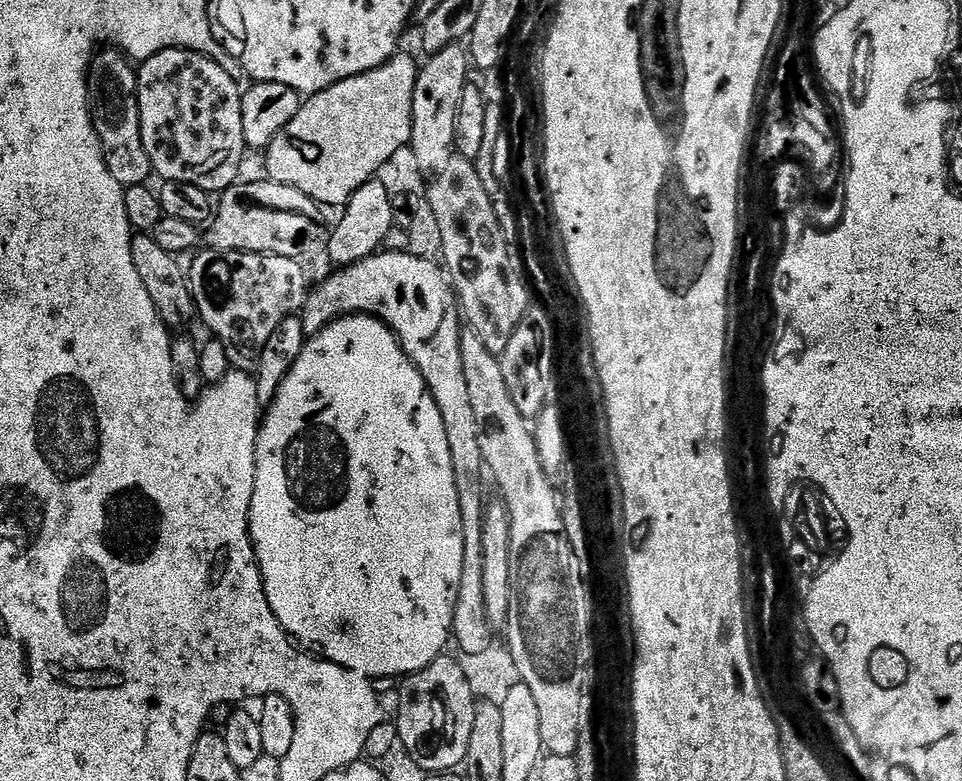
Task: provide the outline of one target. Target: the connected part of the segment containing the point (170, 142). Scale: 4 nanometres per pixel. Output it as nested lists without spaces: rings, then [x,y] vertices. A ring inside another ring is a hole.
[[[167,48],[139,65],[136,97],[140,103],[142,142],[153,173],[161,176],[162,181],[189,184],[209,194],[223,194],[241,179],[240,163],[246,145],[242,130],[242,88],[236,85],[236,78],[217,60],[187,48]]]

